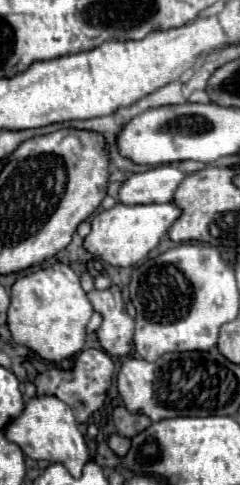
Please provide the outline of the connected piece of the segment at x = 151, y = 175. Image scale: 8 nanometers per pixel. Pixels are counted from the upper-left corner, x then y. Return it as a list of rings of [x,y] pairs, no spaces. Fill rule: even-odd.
[[[174,164],[150,168],[146,172],[132,174],[120,188],[120,202],[124,204],[150,204],[172,202],[176,188],[186,178],[186,172]]]

